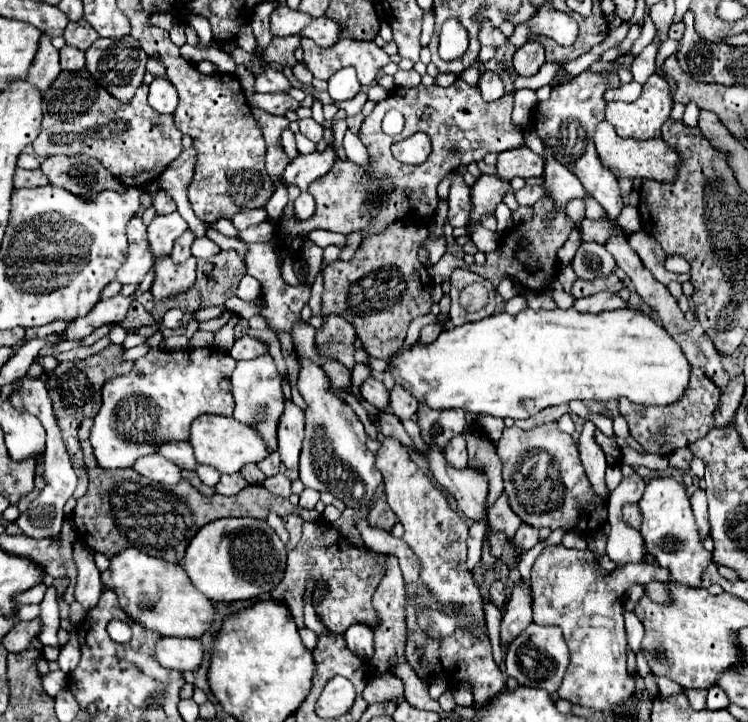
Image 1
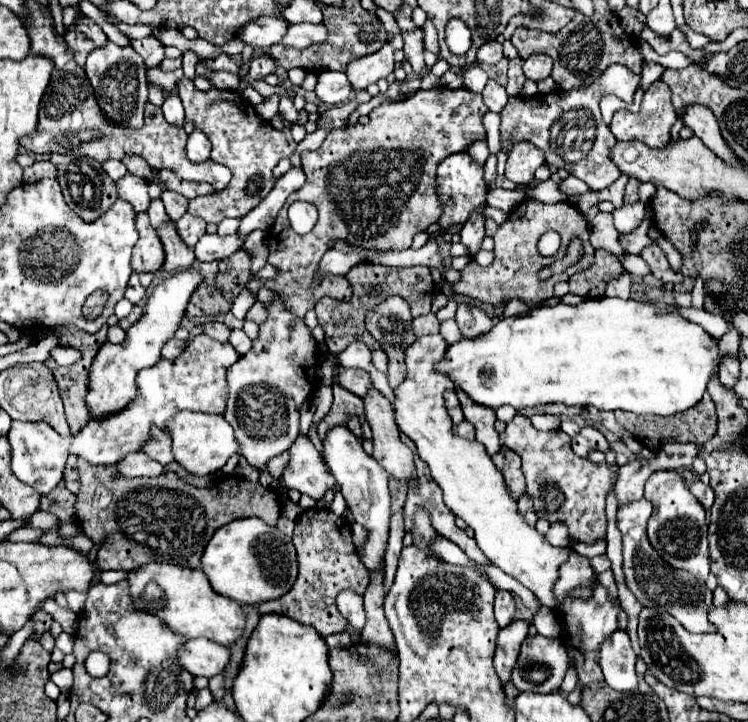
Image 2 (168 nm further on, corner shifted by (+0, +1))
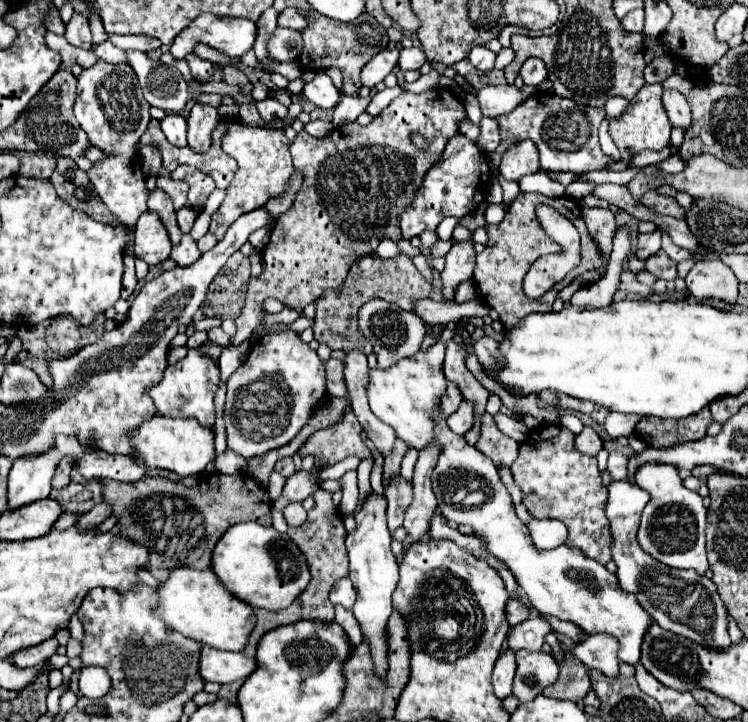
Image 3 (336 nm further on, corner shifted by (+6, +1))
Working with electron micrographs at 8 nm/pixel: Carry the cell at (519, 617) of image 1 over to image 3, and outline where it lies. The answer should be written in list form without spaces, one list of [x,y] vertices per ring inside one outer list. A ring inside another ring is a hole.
[[[504,649],[494,665],[494,673],[492,673],[492,685],[494,685],[494,693],[496,697],[504,699],[512,693],[512,679],[516,673],[516,659],[514,659],[514,651],[512,649]]]

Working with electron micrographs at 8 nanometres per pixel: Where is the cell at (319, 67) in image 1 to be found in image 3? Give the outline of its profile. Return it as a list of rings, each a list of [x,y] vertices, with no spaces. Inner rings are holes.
[[[384,49],[374,59],[368,61],[368,65],[362,69],[362,85],[374,87],[392,71],[392,67],[398,61],[398,49]]]

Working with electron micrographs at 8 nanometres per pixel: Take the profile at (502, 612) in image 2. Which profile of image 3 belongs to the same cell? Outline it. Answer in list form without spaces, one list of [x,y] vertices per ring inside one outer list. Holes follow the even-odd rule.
[[[510,599],[510,601],[506,603],[504,613],[506,613],[506,619],[508,619],[508,623],[510,623],[512,627],[518,625],[518,623],[522,623],[524,619],[528,619],[528,607],[526,607],[522,601],[518,601],[518,599]]]

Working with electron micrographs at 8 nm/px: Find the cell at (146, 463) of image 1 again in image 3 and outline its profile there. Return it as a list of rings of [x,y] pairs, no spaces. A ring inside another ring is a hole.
[[[94,449],[92,453],[78,459],[76,463],[86,479],[102,477],[102,479],[114,479],[124,483],[134,483],[142,479],[148,469],[140,461],[134,461],[130,455],[112,455],[100,449]]]

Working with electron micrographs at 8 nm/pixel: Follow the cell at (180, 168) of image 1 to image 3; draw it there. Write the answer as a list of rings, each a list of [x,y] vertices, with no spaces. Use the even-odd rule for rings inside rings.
[[[196,103],[188,115],[188,147],[196,153],[206,153],[212,145],[212,131],[220,115],[214,107]]]

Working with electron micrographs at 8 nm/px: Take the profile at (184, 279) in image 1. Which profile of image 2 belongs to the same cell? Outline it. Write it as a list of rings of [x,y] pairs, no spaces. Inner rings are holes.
[[[170,221],[170,225],[162,225],[158,235],[160,235],[160,239],[164,243],[164,251],[166,251],[166,261],[162,265],[164,271],[168,271],[168,273],[182,271],[194,263],[194,251],[190,247],[186,247],[186,243],[182,243],[182,239],[178,237],[176,225],[172,221]]]

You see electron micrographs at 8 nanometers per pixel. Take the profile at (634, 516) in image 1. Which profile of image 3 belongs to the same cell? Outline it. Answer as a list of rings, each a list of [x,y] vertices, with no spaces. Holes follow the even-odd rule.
[[[614,481],[610,487],[606,517],[610,521],[610,535],[612,535],[612,561],[616,563],[616,577],[620,587],[628,593],[638,597],[638,603],[644,611],[648,611],[656,623],[672,633],[688,637],[700,645],[708,647],[728,647],[732,641],[726,629],[726,607],[716,593],[712,579],[698,575],[696,571],[680,571],[672,569],[648,553],[642,551],[636,539],[636,531],[640,525],[642,509],[648,503],[648,493],[640,489],[636,483],[630,481]]]

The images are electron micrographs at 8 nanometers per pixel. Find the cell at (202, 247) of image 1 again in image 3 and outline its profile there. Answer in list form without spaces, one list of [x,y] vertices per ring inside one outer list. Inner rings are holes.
[[[184,235],[180,245],[176,249],[172,249],[172,255],[170,259],[174,259],[180,267],[186,267],[186,265],[192,265],[194,261],[200,259],[200,249],[196,245],[196,241],[192,239],[192,235]]]

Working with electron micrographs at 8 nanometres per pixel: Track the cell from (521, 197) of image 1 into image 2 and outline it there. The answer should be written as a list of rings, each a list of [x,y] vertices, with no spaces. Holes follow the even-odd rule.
[[[574,175],[566,177],[566,179],[560,183],[560,189],[562,189],[566,195],[582,195],[582,193],[590,191],[590,187],[588,187],[584,181],[576,179]]]

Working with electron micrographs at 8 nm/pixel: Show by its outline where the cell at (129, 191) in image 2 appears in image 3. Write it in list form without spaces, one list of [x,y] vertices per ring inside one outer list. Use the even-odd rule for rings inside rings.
[[[102,59],[96,65],[82,69],[78,77],[78,97],[74,103],[74,115],[80,127],[86,131],[90,143],[106,153],[110,159],[94,163],[88,171],[98,195],[108,209],[128,227],[134,227],[138,217],[146,211],[148,189],[142,175],[142,165],[136,151],[136,141],[144,135],[150,121],[150,105],[140,93],[136,73],[126,63],[106,63]]]

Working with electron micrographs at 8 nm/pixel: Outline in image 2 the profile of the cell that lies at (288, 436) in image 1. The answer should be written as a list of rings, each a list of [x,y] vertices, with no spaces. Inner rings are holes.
[[[300,435],[288,453],[290,463],[282,475],[284,485],[314,499],[322,499],[322,495],[334,487],[334,477],[330,477],[330,471],[322,465],[322,457],[310,439]]]

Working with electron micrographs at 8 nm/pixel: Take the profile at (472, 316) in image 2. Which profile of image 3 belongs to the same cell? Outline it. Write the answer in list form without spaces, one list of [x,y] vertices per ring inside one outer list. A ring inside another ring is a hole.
[[[488,335],[480,337],[480,339],[472,345],[472,349],[474,349],[478,361],[484,363],[484,367],[492,365],[492,353],[496,353],[496,341],[494,341],[492,337],[488,337]]]

